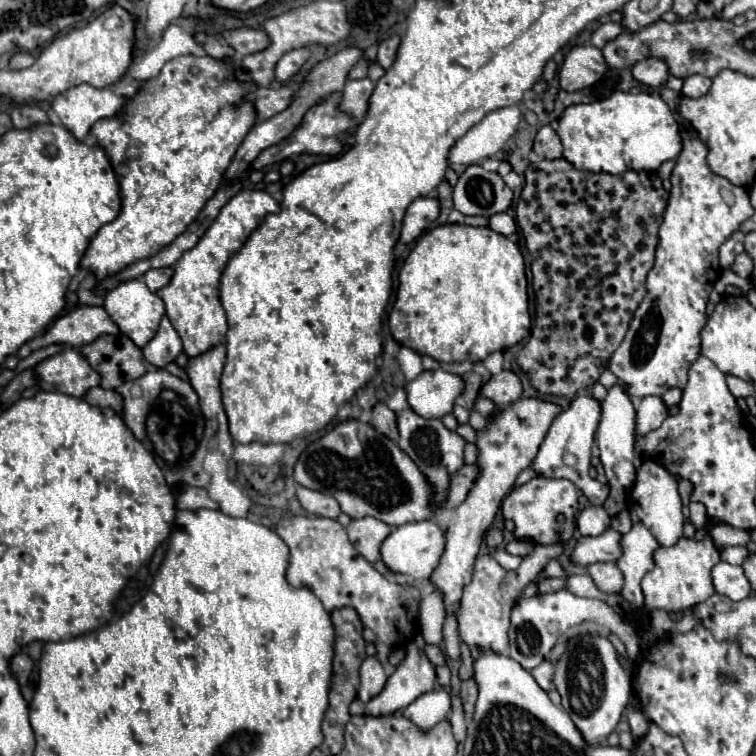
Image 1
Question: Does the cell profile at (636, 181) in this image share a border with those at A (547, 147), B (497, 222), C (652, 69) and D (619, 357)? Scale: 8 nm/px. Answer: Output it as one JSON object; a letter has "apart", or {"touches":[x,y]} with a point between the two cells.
{"A":{"touches":[549,159]},"B":{"touches":[516,222]},"C":"apart","D":{"touches":[645,280]}}

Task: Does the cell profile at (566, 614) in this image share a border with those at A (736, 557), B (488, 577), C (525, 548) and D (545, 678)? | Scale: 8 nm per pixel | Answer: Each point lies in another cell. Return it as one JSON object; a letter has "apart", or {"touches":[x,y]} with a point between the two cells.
{"A":"apart","B":{"touches":[509,625]},"C":"apart","D":{"touches":[539,664]}}

